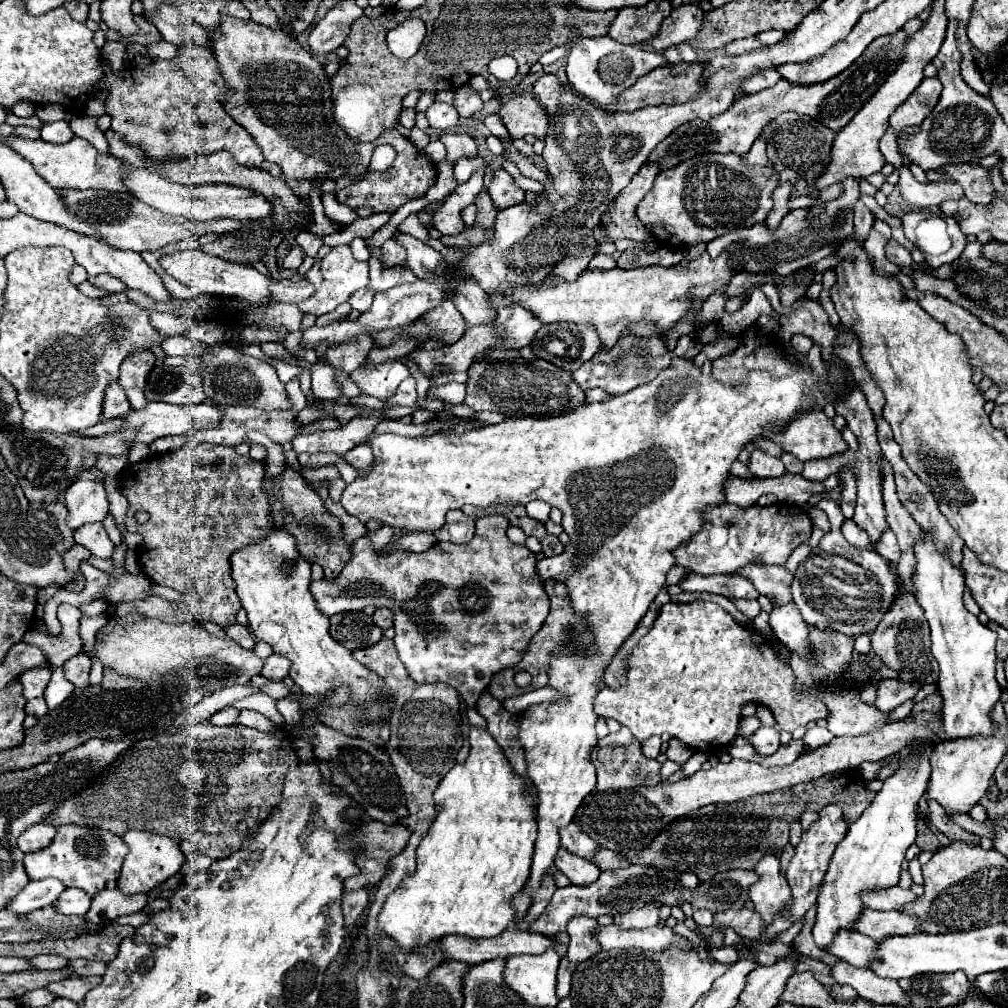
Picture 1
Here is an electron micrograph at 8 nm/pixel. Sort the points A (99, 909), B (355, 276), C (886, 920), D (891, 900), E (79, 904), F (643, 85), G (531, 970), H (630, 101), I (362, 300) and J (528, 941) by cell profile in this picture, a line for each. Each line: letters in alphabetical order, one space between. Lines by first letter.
A
B
C
D
E
F H
G
I
J

